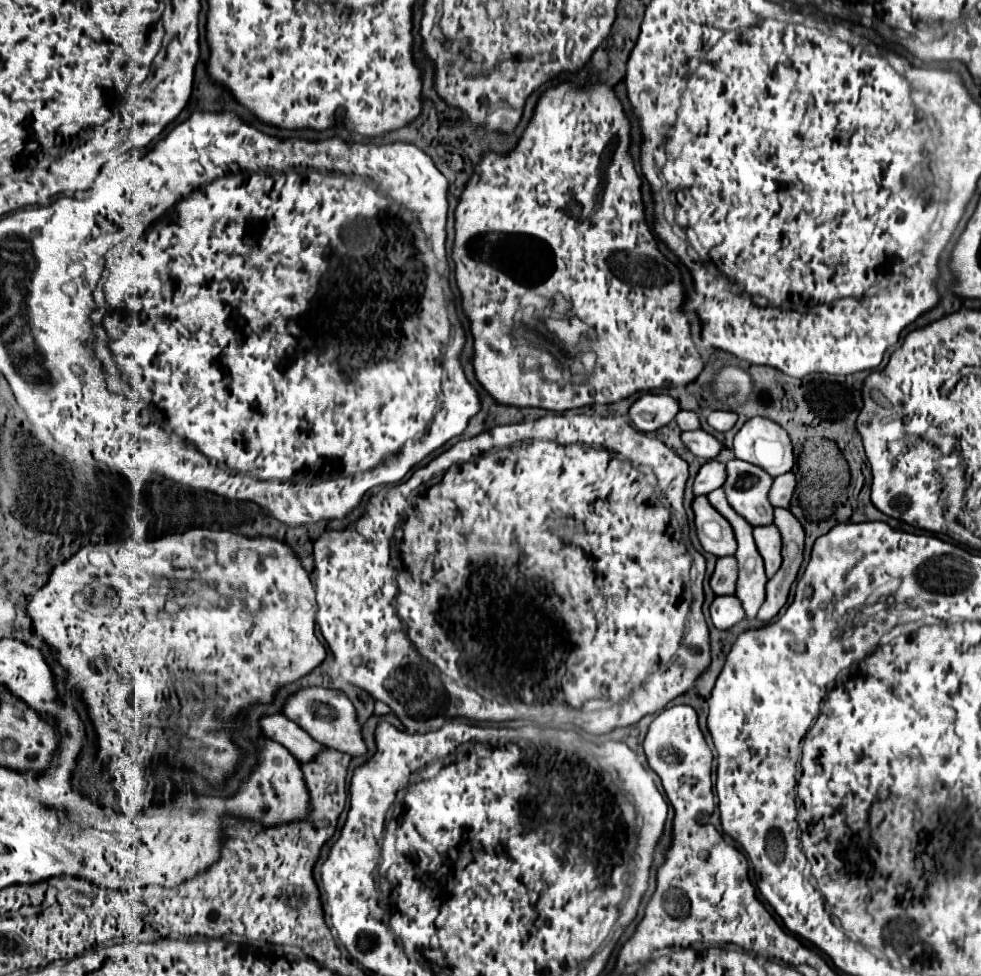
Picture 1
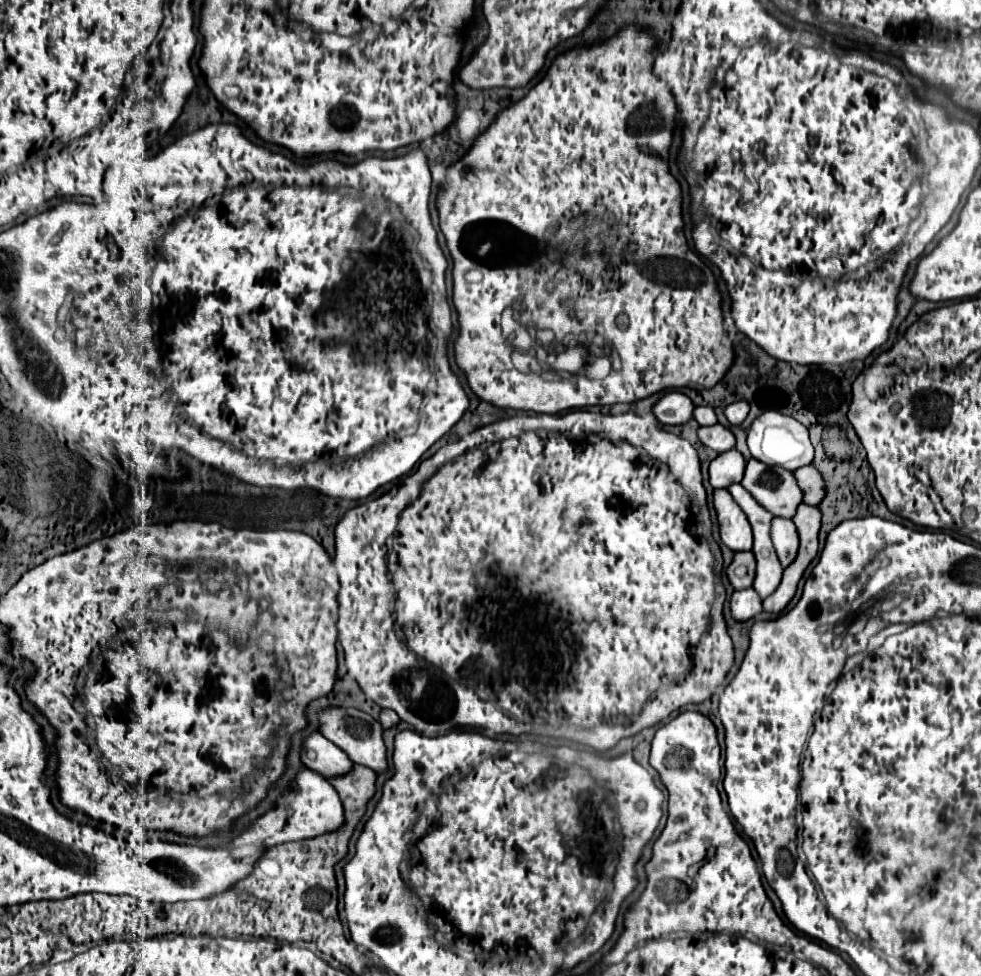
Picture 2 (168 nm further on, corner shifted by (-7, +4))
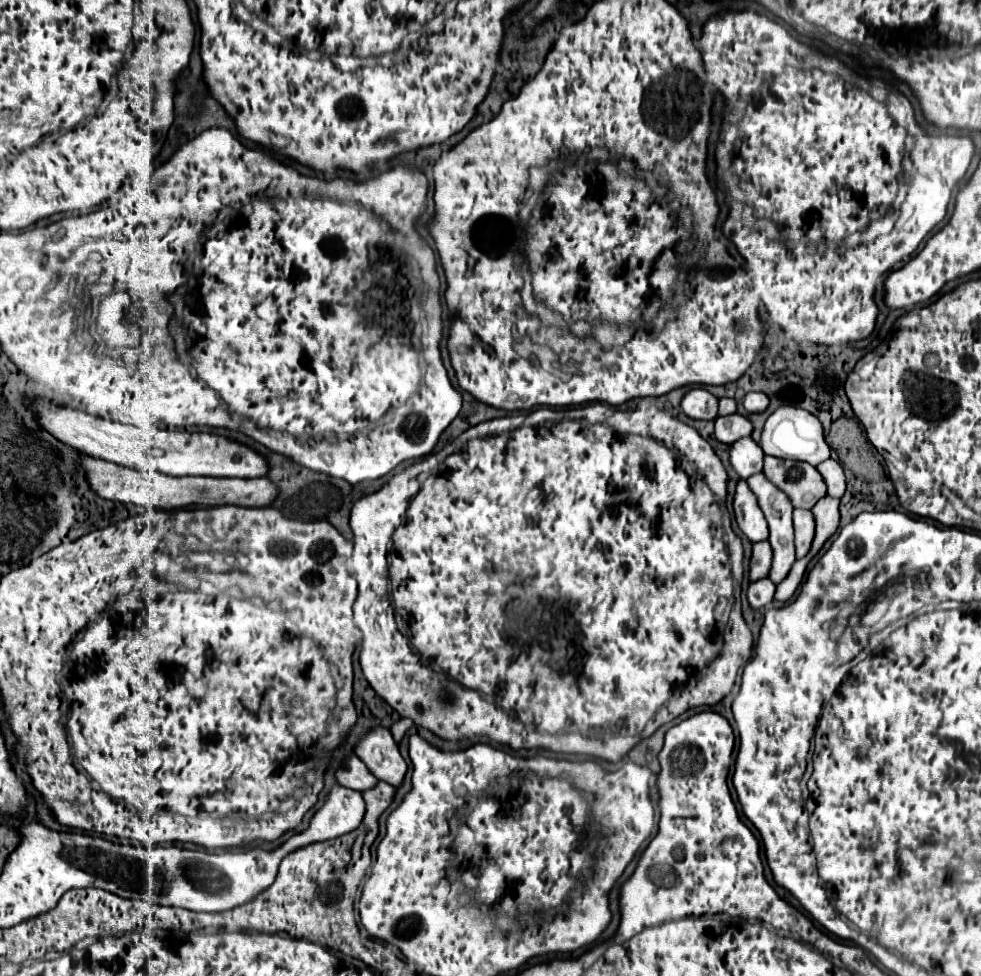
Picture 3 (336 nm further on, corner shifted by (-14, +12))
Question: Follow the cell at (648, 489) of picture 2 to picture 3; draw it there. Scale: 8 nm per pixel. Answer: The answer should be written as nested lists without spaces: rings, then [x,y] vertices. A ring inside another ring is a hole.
[[[594,402],[586,408],[578,408],[578,412],[582,420],[570,418],[572,410],[540,408],[526,416],[504,416],[472,426],[460,438],[456,438],[452,454],[446,456],[446,448],[438,454],[430,454],[422,462],[398,472],[378,492],[360,498],[352,508],[350,526],[354,532],[354,556],[350,570],[358,582],[354,622],[364,634],[360,652],[360,666],[364,670],[364,676],[374,692],[382,700],[386,700],[402,718],[410,718],[416,726],[436,734],[446,742],[488,736],[494,742],[508,744],[516,752],[524,748],[542,748],[564,754],[586,754],[616,764],[632,746],[644,740],[640,738],[640,732],[646,728],[646,724],[648,734],[652,736],[660,726],[678,718],[692,706],[718,704],[724,696],[730,694],[740,666],[745,666],[754,655],[752,632],[742,616],[741,589],[739,585],[732,586],[732,577],[738,584],[743,578],[744,548],[740,538],[732,530],[731,515],[726,510],[728,474],[722,466],[722,460],[714,454],[712,446],[692,426],[670,416],[665,410],[621,411],[607,404]],[[556,506],[560,506],[560,522],[556,522]],[[556,534],[560,534],[560,550],[556,550]],[[568,734],[580,734],[584,742],[580,740],[580,744],[576,746],[574,736],[568,738]]]

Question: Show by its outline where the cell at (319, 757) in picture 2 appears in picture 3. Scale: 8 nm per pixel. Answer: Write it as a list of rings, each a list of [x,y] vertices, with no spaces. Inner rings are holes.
[[[352,756],[348,760],[346,770],[336,772],[336,780],[340,786],[346,786],[346,788],[356,790],[356,792],[366,792],[378,784],[378,780],[370,774],[366,764],[358,756]]]

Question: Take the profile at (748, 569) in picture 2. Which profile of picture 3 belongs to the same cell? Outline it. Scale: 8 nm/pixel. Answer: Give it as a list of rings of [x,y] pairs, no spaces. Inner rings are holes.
[[[768,540],[756,542],[752,548],[752,560],[750,560],[750,580],[762,580],[768,576],[772,566],[772,546]]]

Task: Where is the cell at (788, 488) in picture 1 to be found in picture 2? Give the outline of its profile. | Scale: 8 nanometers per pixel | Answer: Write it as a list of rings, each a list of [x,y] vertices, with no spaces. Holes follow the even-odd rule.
[[[803,466],[803,468],[797,468],[793,476],[797,480],[797,486],[803,490],[803,502],[817,506],[825,496],[821,474],[813,466]]]

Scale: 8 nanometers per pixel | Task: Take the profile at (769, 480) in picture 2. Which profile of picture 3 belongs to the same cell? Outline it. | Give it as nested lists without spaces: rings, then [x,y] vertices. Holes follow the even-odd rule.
[[[774,456],[764,458],[764,474],[768,480],[772,480],[780,490],[784,490],[790,498],[794,508],[808,508],[826,496],[826,482],[820,476],[820,472],[806,464],[796,460],[782,460]]]

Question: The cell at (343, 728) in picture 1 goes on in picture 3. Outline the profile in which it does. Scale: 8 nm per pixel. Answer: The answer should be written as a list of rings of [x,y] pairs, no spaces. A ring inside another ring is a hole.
[[[374,728],[366,734],[366,738],[356,746],[356,754],[362,762],[366,762],[368,770],[394,788],[400,788],[406,776],[406,762],[394,744],[394,738],[388,728]]]

